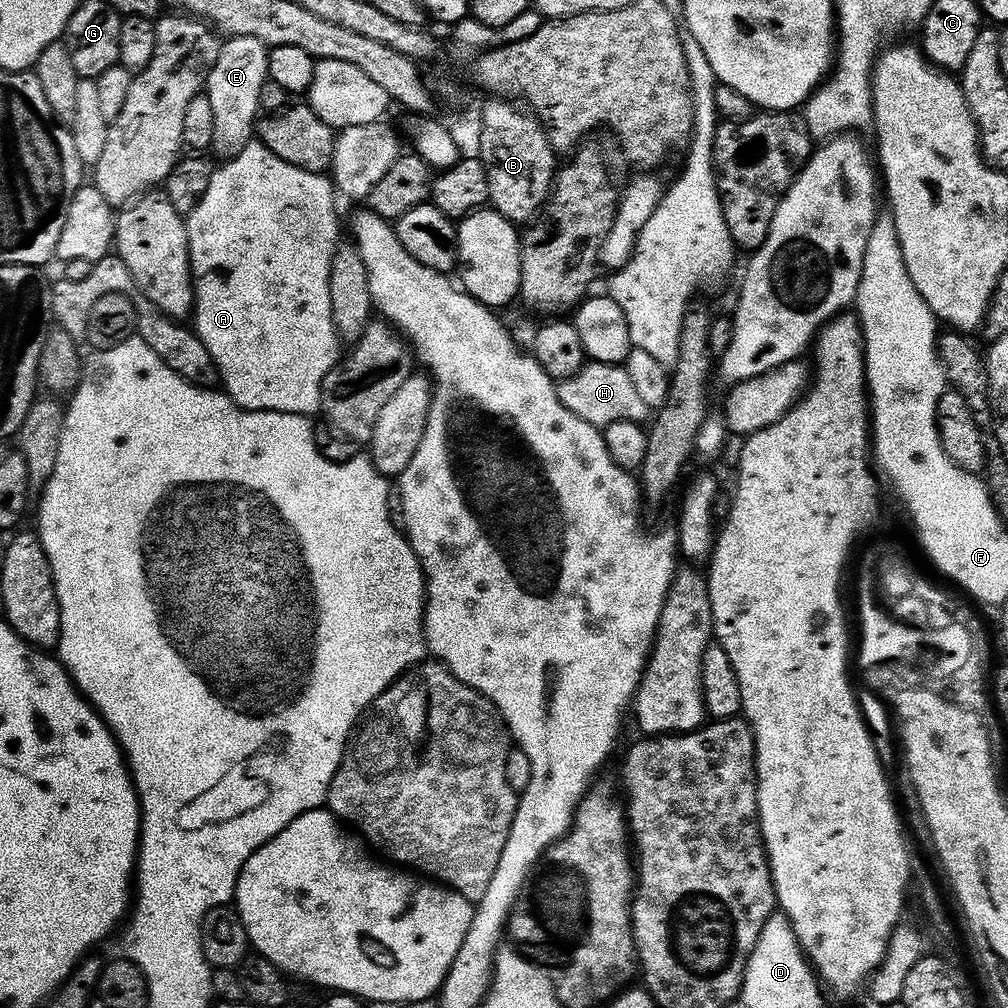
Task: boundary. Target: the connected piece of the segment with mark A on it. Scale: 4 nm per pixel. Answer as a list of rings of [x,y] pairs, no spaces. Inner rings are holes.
[[[253,138],[238,155],[221,164],[223,164],[221,168],[219,165],[212,172],[210,183],[198,206],[185,217],[188,253],[192,267],[190,320],[193,320],[191,323],[194,325],[195,334],[202,342],[202,346],[206,346],[214,362],[219,383],[221,385],[224,383],[223,391],[238,407],[245,408],[248,412],[285,412],[309,418],[315,417],[320,412],[322,382],[329,370],[338,363],[338,357],[342,352],[342,341],[336,334],[334,318],[330,314],[330,262],[336,253],[336,245],[341,239],[336,212],[337,193],[327,175],[290,166],[290,162],[278,158],[256,138]]]

